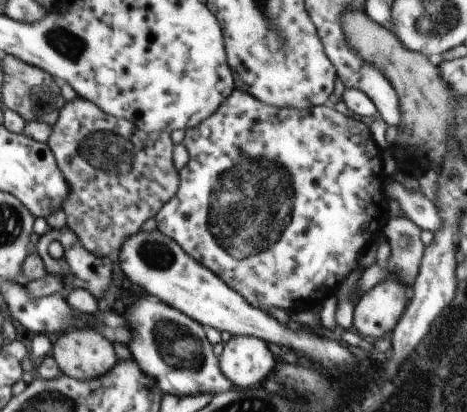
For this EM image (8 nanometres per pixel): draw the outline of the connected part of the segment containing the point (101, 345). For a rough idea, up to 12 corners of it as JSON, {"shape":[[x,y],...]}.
{"shape":[[71,329],[52,348],[62,373],[81,381],[109,373],[113,344]]}

